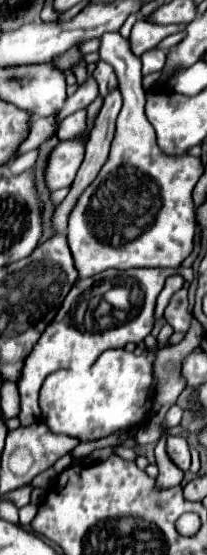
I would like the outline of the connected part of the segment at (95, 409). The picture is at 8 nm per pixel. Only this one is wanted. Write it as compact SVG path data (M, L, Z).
M165 324L159 334L159 344L155 350L145 350L141 356L135 356L127 350L107 350L103 352L97 362L85 370L57 370L43 382L39 406L41 406L41 420L51 428L55 434L75 436L81 442L97 440L109 436L111 432L131 426L137 422L141 426L149 420L151 404L155 396L155 380L151 374L151 366L155 354L167 338L173 334L173 328Z

